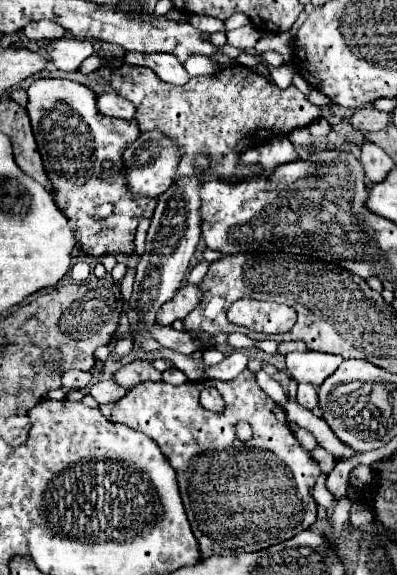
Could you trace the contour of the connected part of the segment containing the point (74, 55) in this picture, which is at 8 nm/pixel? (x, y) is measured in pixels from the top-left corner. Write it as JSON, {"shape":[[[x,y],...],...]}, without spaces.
{"shape":[[[54,39],[48,43],[46,53],[50,61],[62,71],[76,71],[78,65],[92,55],[92,43],[84,39]]]}

